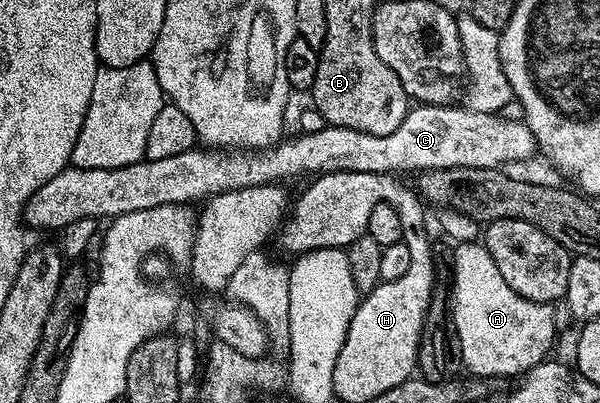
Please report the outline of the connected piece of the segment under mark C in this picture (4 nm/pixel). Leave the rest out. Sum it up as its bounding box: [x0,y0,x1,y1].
[24,104,538,232]

